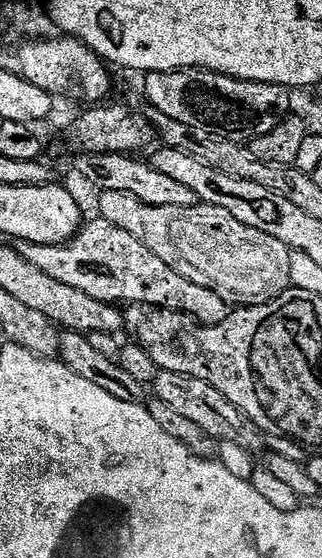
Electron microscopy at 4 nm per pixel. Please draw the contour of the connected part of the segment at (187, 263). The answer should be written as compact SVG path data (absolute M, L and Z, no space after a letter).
M102 192L99 199L100 219L127 230L127 234L135 234L155 258L163 258L171 270L183 274L195 286L215 290L230 306L250 308L266 304L288 292L293 283L290 248L283 246L272 231L264 232L219 206L200 202L190 208L151 206L122 192Z

